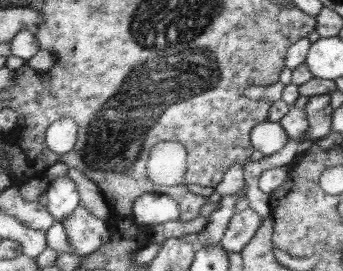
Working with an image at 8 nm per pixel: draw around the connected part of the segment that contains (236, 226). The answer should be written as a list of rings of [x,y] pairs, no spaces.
[[[252,208],[235,212],[220,245],[226,249],[226,252],[241,252],[250,239],[254,238],[261,222],[260,214],[256,214]]]

